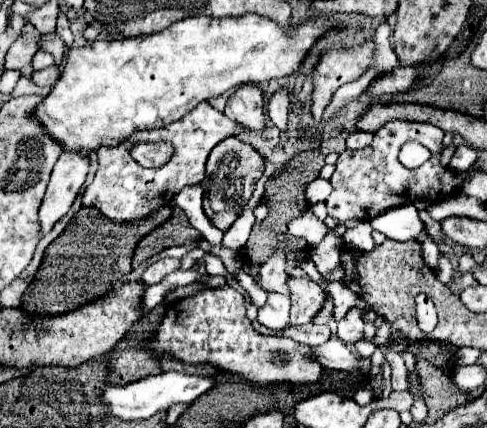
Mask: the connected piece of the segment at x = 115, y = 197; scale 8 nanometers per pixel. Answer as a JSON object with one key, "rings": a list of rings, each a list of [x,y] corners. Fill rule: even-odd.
{"rings":[[[208,101],[200,103],[196,109],[186,113],[182,119],[166,125],[164,129],[138,131],[130,135],[130,139],[118,143],[112,149],[98,149],[98,171],[94,181],[86,187],[82,197],[82,207],[94,207],[102,215],[112,221],[134,221],[144,219],[160,207],[168,205],[174,195],[178,195],[184,187],[200,183],[200,167],[206,165],[210,151],[228,135],[240,135],[240,125],[228,119],[224,113],[216,111]],[[140,139],[168,139],[174,143],[174,157],[160,169],[144,169],[130,157],[130,147]]]}

